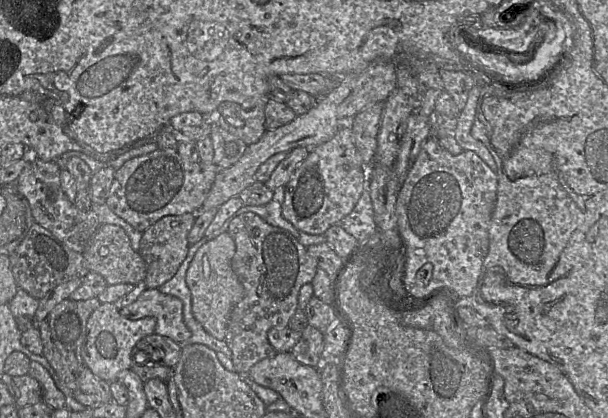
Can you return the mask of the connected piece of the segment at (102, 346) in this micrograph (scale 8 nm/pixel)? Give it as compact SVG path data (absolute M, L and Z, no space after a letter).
M102 303L89 317L82 348L84 365L98 378L116 382L119 375L130 370L132 350L139 340L155 332L156 318L130 320L120 314L114 303Z

